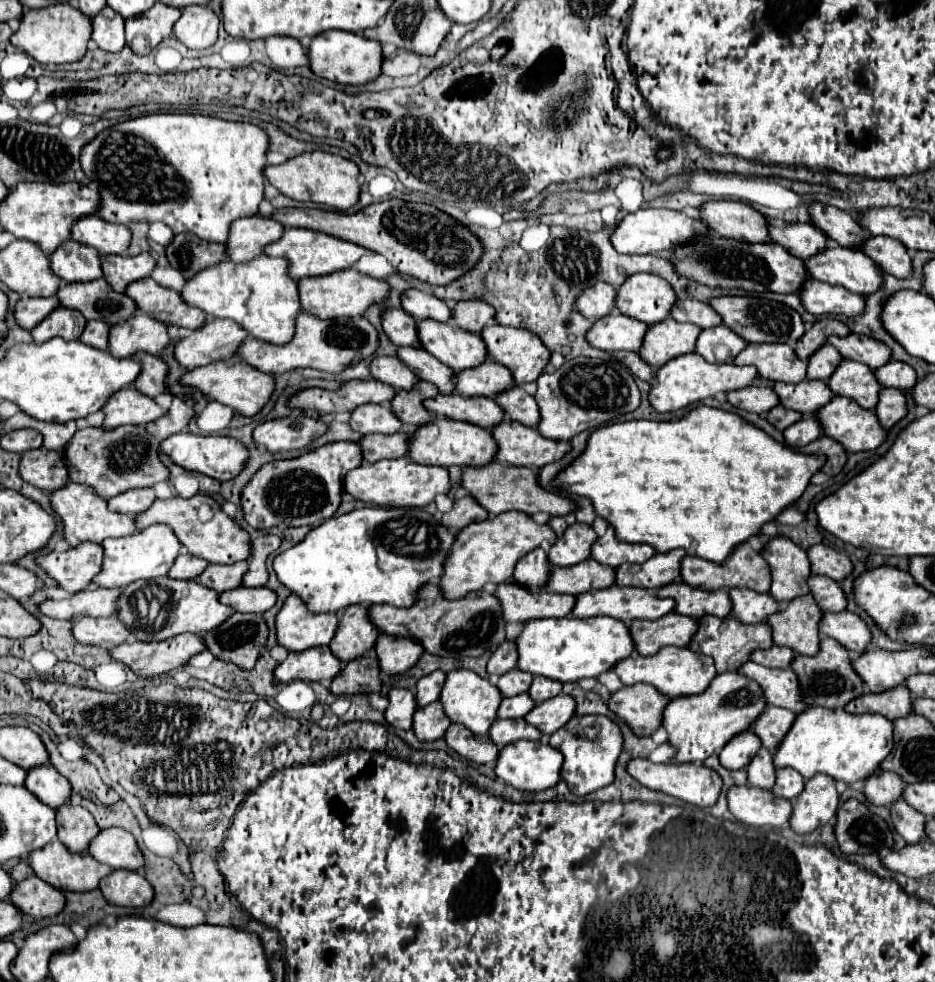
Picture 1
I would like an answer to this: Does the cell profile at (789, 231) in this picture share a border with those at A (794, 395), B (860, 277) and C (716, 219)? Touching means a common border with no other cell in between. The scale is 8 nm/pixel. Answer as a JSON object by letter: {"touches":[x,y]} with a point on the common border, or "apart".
{"A":"apart","B":{"touches":[814,254]},"C":{"touches":[767,233]}}

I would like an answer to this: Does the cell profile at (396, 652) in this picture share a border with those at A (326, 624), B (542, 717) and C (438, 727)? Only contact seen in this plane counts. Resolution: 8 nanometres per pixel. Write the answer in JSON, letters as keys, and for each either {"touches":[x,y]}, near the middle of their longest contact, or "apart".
{"A":"apart","B":"apart","C":"apart"}

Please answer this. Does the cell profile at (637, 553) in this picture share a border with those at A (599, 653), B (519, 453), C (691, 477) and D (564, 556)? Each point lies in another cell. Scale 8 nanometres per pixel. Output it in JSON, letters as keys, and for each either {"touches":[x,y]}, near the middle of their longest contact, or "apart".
{"A":"apart","B":"apart","C":{"touches":[630,543]},"D":{"touches":[592,546]}}

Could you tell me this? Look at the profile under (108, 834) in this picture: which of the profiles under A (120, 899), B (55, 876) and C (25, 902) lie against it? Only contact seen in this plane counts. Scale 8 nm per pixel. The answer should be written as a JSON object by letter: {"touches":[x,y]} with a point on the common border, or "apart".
{"A":{"touches":[128,869]},"B":{"touches":[99,861]},"C":"apart"}

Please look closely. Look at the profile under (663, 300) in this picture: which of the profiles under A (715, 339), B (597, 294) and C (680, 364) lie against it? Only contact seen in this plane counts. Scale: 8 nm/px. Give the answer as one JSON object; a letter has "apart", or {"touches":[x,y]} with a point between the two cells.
{"A":"apart","B":{"touches":[615,299]},"C":"apart"}

